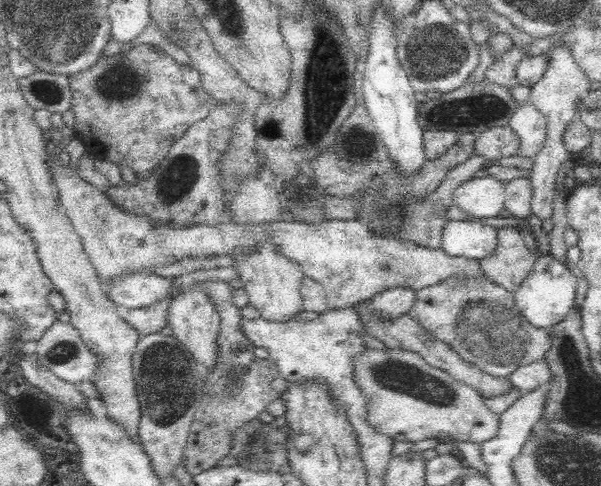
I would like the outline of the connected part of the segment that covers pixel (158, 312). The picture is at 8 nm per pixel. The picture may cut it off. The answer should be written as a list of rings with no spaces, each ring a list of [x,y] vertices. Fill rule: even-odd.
[[[165,300],[148,308],[129,310],[126,322],[140,335],[161,334],[161,331],[170,326],[170,301]]]

